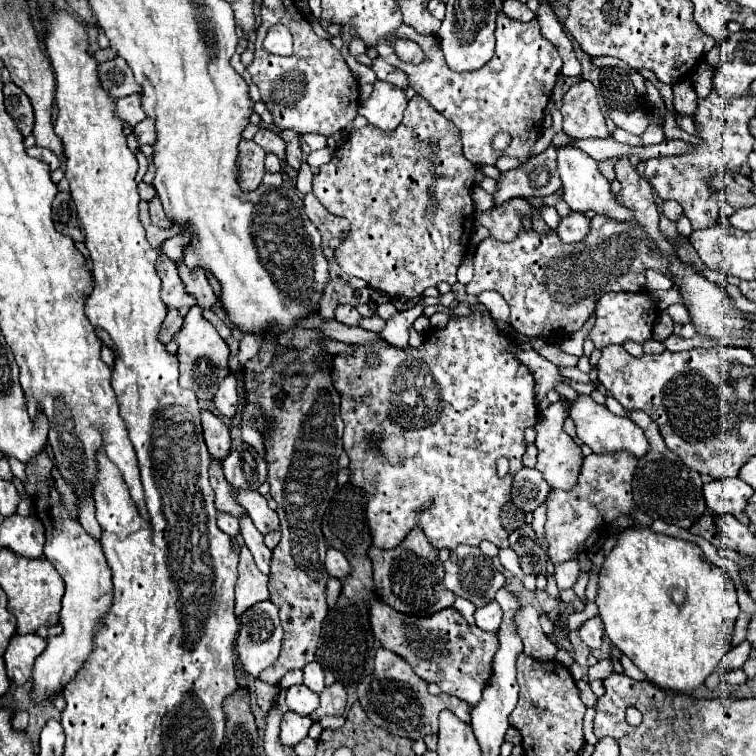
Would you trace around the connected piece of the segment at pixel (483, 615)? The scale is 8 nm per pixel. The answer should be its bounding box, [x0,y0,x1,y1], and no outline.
[476,602,502,632]

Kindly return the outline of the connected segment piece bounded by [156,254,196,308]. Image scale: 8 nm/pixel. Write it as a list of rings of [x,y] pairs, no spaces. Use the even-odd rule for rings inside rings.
[[[164,254],[158,256],[158,262],[156,262],[156,272],[162,280],[162,300],[166,302],[166,306],[170,308],[192,308],[196,304],[194,296],[186,292],[186,286],[184,282],[180,280],[178,276],[178,270],[176,270],[176,264],[166,258]]]

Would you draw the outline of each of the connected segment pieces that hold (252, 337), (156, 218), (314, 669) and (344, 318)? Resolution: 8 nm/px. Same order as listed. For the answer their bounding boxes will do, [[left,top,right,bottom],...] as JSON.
[[238,334,260,364],[150,198,172,228],[304,662,324,694],[334,304,362,326]]

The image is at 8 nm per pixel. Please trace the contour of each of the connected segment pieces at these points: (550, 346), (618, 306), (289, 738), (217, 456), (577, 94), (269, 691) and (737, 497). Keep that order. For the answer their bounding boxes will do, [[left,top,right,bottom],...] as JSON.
[[530,338,579,366],[590,292,660,350],[280,712,312,746],[202,410,232,462],[562,80,608,140],[254,680,278,710],[704,478,754,514]]

